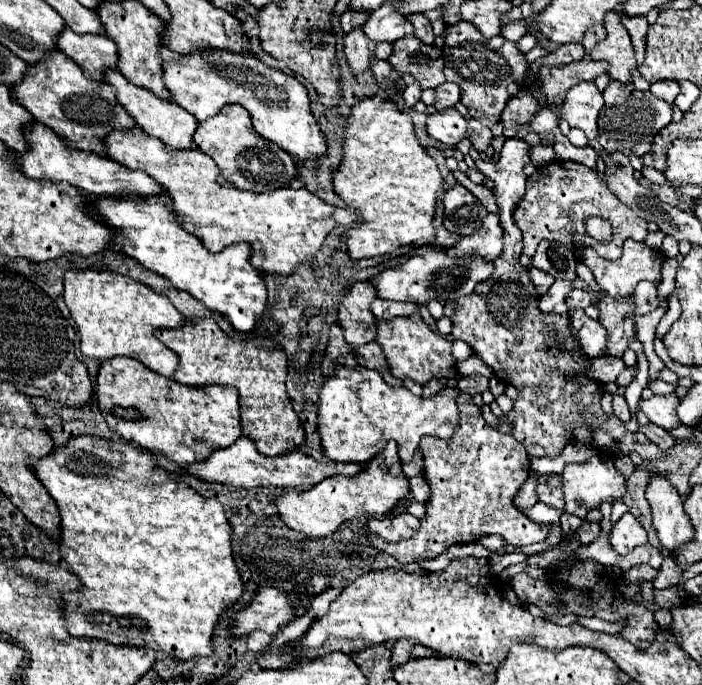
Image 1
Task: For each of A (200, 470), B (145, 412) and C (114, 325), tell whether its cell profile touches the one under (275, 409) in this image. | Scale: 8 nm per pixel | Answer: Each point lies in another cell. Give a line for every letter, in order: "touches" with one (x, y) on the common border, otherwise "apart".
A: touches (264, 454)
B: touches (218, 384)
C: touches (168, 346)

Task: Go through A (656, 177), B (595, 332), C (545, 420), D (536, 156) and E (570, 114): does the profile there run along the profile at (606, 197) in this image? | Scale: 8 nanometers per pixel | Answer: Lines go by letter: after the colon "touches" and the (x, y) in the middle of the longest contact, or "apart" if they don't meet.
A: apart
B: apart
C: touches (515, 221)
D: touches (547, 163)
E: apart

